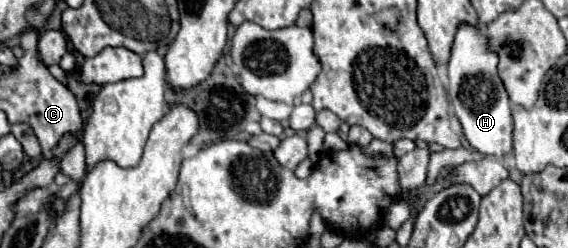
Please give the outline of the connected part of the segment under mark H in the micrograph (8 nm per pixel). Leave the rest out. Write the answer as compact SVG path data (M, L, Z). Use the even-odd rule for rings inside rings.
M461 25L455 43L451 49L451 61L447 65L447 73L451 79L449 95L451 103L455 105L455 113L463 125L465 139L473 149L481 155L495 155L503 157L513 151L511 133L513 133L513 119L507 91L497 75L497 53L487 49L487 37L481 29L473 25Z

